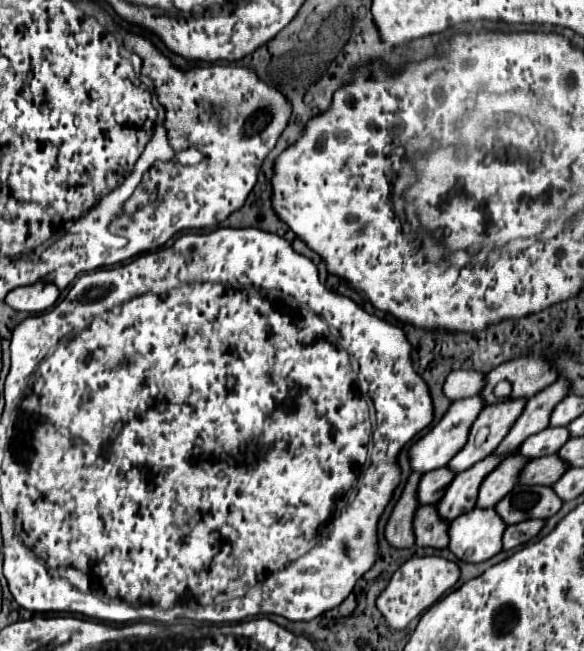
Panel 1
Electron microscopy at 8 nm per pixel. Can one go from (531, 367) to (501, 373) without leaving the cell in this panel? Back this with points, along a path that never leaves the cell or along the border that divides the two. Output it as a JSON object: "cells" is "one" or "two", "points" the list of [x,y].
{"cells":"one","points":[[510,367]]}

